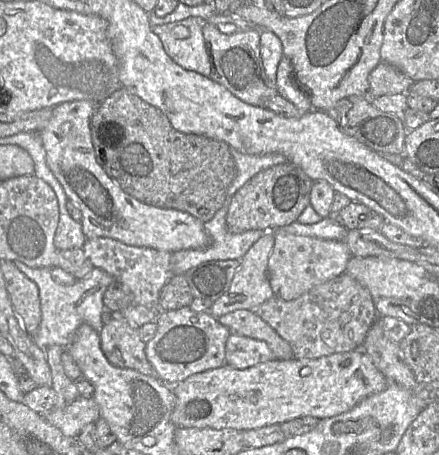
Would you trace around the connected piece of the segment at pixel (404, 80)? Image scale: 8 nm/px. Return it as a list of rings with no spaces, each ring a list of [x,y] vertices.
[[[381,61],[369,75],[368,97],[407,93],[415,81],[396,67]]]

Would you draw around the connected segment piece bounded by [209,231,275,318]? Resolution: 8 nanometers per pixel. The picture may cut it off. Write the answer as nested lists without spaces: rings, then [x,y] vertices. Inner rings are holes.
[[[274,232],[259,238],[242,257],[228,291],[213,302],[209,312],[216,318],[236,310],[255,310],[274,295],[268,279],[268,260],[274,247]]]

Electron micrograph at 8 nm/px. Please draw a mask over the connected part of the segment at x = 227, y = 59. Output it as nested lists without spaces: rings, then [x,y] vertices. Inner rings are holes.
[[[203,24],[203,37],[211,64],[210,78],[224,87],[243,102],[264,107],[265,102],[278,94],[276,83],[266,75],[260,51],[260,32],[265,29],[231,34],[221,32],[215,25]]]

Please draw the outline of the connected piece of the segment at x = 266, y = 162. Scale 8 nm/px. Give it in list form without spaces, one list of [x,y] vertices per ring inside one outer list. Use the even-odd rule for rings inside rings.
[[[232,149],[231,153],[236,164],[237,174],[228,188],[227,193],[229,199],[260,171],[288,161],[287,158],[280,153],[250,155],[241,153],[236,149]]]

